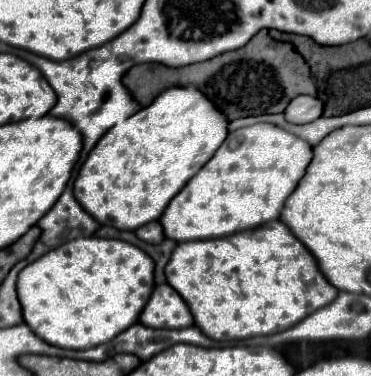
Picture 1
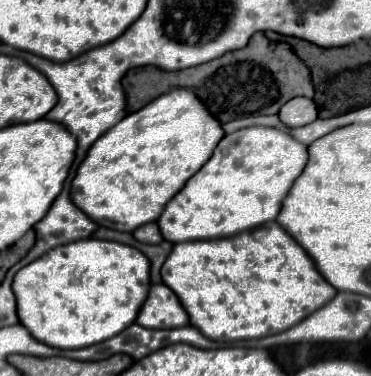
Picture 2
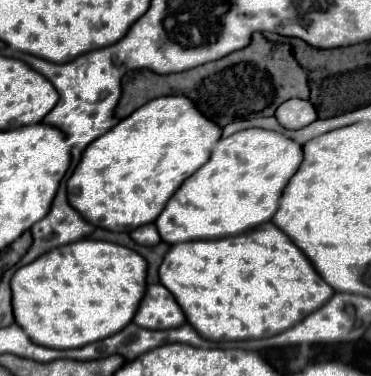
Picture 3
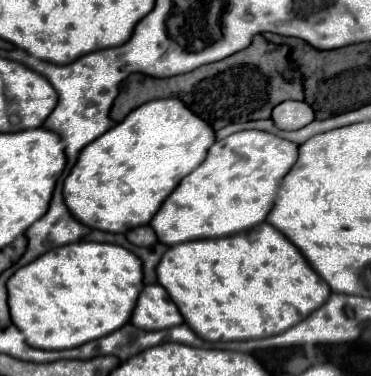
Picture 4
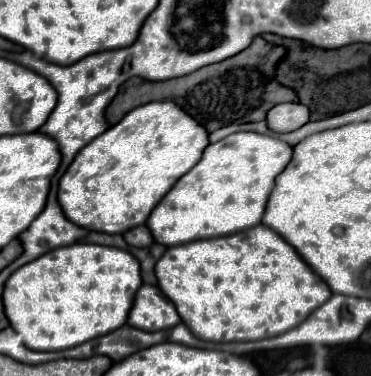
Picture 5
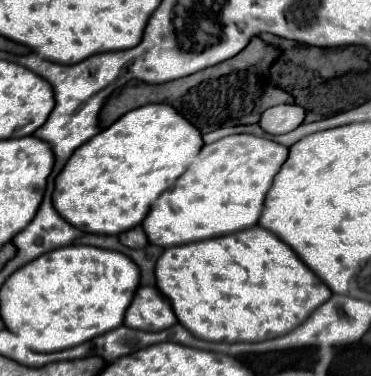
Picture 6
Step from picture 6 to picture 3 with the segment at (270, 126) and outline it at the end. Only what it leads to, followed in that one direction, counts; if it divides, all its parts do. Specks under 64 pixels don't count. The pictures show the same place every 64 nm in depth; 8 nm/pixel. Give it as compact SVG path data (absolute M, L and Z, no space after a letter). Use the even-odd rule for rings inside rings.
M292 98L288 102L284 102L278 110L276 110L276 118L278 122L288 128L288 130L296 130L296 128L304 128L304 124L314 122L316 110L308 100L300 100L300 98Z

